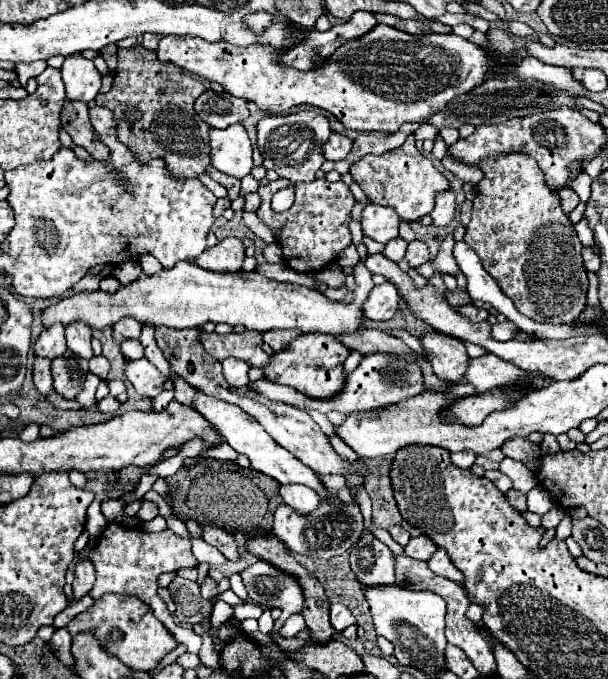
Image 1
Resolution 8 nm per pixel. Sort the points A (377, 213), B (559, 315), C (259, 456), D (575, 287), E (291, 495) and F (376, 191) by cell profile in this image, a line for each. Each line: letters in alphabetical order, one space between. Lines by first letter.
A
B D
C
E
F

